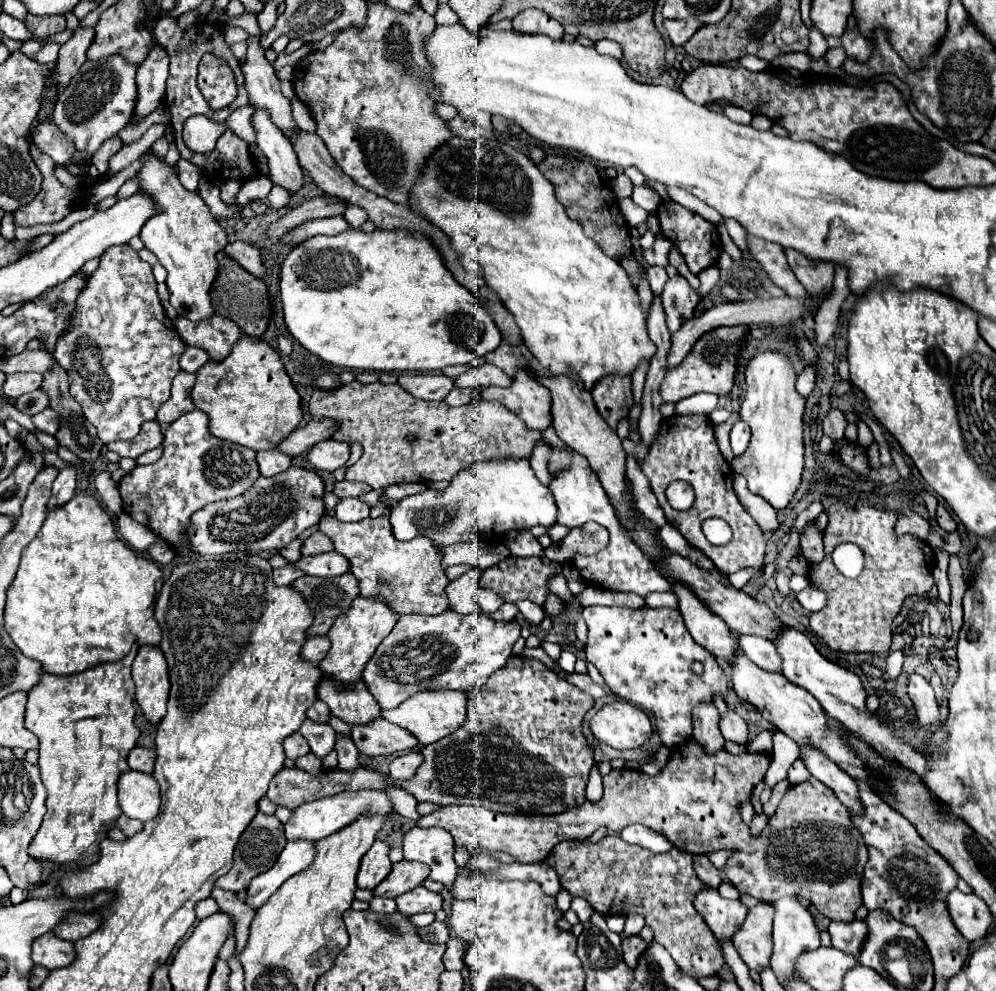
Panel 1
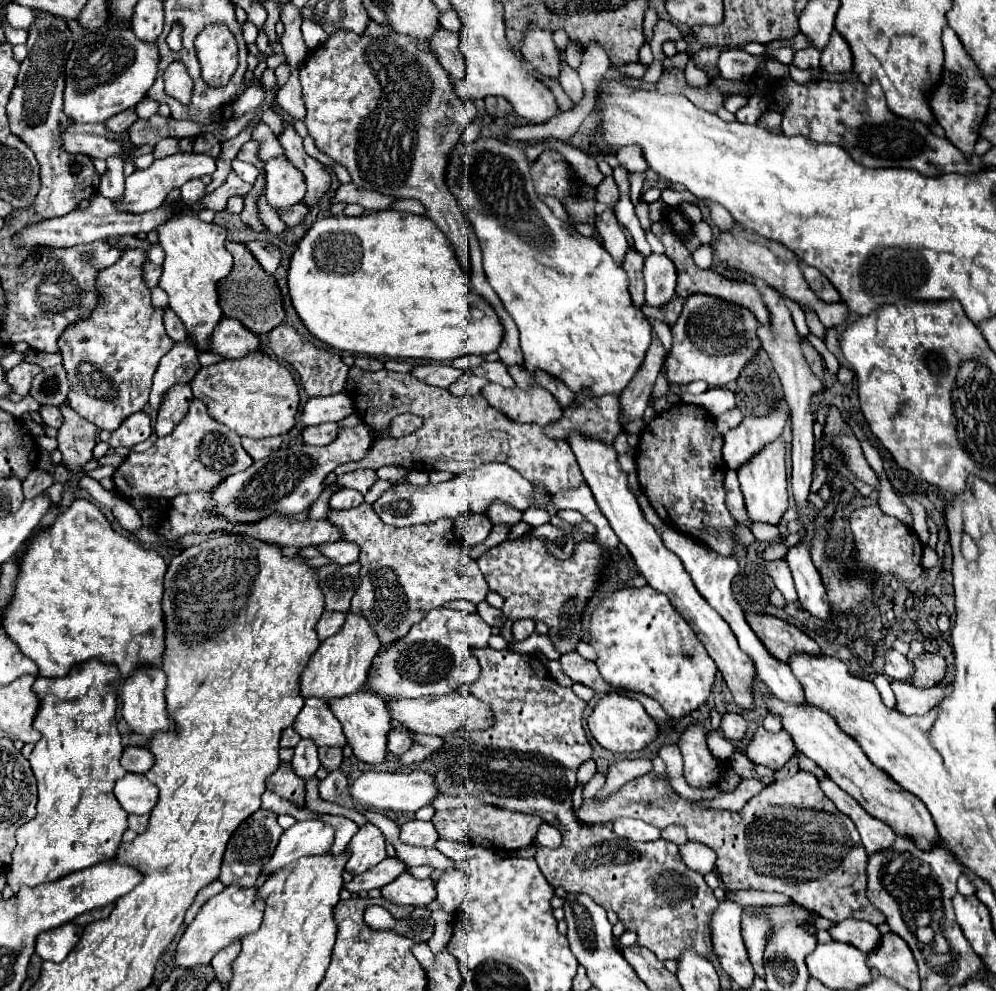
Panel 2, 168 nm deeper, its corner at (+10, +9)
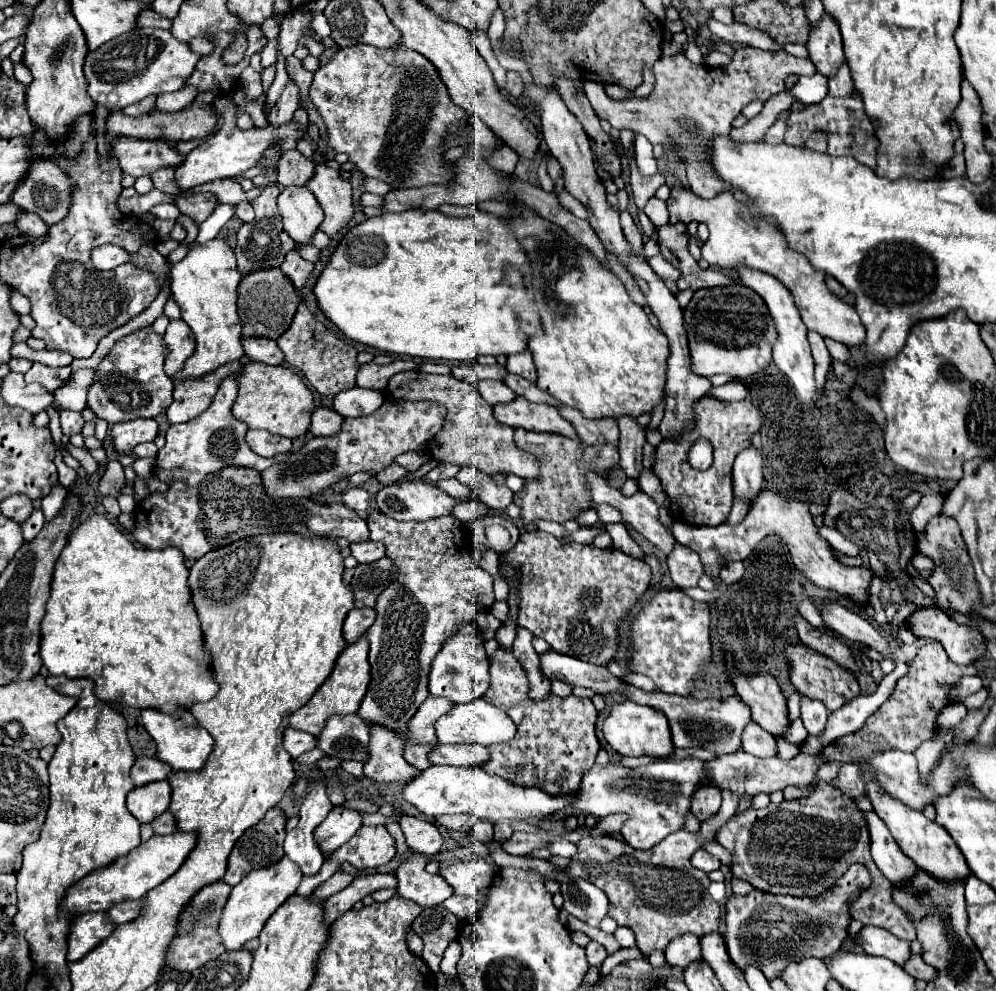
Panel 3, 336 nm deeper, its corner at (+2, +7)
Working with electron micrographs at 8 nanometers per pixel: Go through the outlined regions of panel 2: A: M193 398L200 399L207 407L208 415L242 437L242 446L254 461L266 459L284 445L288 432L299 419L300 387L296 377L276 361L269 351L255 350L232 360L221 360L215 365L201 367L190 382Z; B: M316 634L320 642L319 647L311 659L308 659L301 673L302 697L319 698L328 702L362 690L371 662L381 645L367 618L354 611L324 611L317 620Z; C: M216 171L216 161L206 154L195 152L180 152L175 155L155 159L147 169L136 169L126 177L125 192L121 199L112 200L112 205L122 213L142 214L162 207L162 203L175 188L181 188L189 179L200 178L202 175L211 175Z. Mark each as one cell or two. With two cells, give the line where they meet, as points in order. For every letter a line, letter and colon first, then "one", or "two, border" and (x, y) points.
A: two, border (284, 437), (272, 435), (263, 438), (251, 438), (248, 436), (242, 438)
B: two, border (346, 612), (342, 624), (336, 632), (320, 642)
C: one

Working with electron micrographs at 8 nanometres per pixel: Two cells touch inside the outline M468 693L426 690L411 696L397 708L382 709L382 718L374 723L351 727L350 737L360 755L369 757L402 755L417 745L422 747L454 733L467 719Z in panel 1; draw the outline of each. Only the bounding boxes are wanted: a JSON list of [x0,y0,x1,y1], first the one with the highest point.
[[382,690,468,747],[350,718,420,757]]

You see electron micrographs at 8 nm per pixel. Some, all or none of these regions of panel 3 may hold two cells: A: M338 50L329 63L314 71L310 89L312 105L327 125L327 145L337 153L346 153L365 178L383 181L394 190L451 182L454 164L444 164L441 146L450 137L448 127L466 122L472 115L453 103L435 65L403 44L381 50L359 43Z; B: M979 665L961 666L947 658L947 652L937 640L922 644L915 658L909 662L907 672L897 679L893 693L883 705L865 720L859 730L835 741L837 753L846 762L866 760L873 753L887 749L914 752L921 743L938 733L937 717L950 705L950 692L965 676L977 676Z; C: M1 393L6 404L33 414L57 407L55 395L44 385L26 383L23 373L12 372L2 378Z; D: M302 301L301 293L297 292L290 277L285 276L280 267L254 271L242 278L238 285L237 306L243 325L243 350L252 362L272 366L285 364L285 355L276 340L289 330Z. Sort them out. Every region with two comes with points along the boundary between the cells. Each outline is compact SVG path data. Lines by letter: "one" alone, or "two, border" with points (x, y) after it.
A: one
B: one
C: one
D: two, border (243, 339), (260, 336), (275, 340)

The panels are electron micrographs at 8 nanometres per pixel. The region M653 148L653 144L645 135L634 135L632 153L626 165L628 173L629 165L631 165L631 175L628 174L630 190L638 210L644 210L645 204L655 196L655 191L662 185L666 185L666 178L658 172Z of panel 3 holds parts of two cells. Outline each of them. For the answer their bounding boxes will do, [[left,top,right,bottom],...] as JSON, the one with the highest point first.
[[632,135,659,177],[626,153,666,210]]

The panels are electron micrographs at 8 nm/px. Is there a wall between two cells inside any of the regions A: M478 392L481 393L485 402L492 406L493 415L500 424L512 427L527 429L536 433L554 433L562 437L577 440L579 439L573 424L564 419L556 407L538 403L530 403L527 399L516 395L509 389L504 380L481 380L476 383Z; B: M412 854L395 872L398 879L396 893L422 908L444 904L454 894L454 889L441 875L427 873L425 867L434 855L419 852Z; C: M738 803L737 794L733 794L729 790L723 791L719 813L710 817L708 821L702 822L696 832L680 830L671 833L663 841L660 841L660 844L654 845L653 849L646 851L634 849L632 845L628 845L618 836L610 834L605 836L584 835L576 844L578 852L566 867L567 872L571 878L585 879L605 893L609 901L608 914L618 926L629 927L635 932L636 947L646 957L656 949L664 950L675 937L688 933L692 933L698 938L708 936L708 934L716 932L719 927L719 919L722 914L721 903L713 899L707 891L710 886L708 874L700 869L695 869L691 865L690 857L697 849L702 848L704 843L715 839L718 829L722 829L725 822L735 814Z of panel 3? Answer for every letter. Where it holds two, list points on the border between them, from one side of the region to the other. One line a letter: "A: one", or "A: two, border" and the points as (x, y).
A: two, border (518, 396), (509, 402), (496, 402), (492, 406)
B: one
C: one

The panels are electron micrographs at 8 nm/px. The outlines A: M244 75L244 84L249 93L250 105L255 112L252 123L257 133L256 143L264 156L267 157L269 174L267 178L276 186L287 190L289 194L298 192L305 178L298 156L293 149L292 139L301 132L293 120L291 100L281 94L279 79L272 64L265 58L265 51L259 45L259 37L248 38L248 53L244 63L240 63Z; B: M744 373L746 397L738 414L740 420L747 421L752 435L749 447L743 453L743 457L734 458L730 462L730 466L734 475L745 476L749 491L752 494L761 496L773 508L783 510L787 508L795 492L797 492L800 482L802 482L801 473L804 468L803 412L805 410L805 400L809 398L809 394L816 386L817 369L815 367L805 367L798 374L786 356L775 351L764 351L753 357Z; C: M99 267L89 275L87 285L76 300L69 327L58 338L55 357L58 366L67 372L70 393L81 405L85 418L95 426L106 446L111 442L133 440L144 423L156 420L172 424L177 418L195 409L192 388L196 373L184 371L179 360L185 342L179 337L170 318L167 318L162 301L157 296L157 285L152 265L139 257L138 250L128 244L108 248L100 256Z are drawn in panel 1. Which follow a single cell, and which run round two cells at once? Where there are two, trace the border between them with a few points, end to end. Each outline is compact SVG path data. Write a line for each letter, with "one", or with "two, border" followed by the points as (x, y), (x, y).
A: two, border (255, 109), (261, 107), (278, 129), (291, 141)
B: two, border (798, 374), (794, 382), (794, 388), (804, 400)
C: two, border (181, 368), (172, 378), (169, 395), (156, 410), (156, 418)

